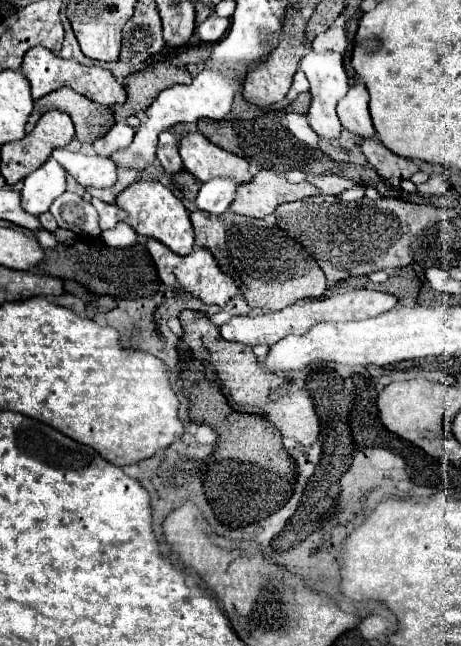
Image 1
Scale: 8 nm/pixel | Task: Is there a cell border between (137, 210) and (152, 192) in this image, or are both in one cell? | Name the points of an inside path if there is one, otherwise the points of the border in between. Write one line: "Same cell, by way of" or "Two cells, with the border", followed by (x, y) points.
Same cell, by way of (136, 206)

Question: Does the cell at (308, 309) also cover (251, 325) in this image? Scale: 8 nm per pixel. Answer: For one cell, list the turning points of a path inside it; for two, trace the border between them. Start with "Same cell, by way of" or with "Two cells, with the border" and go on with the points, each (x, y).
Same cell, by way of (279, 325)

